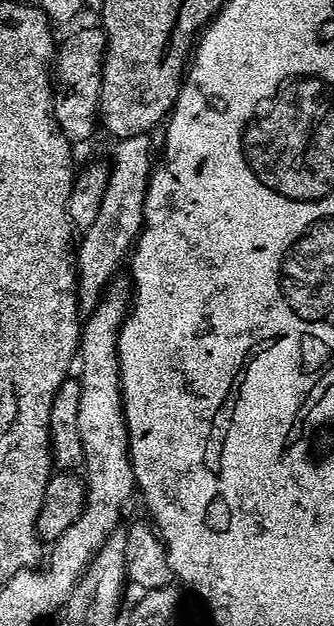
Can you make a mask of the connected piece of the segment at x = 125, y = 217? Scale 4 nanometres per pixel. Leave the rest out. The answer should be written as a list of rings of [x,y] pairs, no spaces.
[[[121,155],[109,172],[107,193],[103,193],[103,205],[99,205],[99,217],[95,225],[83,232],[85,239],[76,244],[75,266],[77,268],[77,306],[88,313],[101,299],[105,288],[114,276],[113,270],[121,258],[130,254],[131,248],[141,233],[145,213],[145,190],[149,184],[151,167],[145,155]]]

